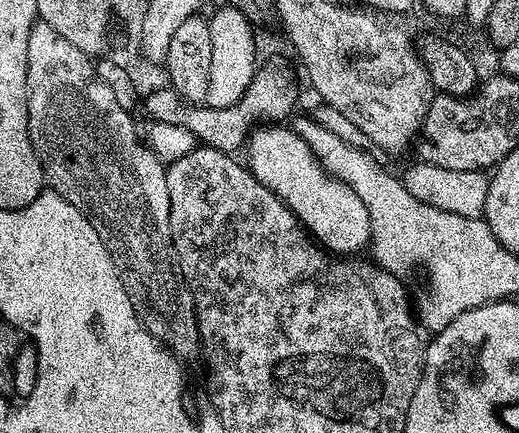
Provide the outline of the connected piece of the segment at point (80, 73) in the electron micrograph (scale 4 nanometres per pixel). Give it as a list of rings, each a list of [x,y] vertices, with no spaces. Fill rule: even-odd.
[[[39,20],[31,27],[29,48],[27,49],[27,127],[29,128],[31,143],[39,157],[39,165],[43,167],[43,178],[46,185],[48,182],[55,189],[52,191],[58,197],[64,198],[69,206],[78,208],[89,220],[89,224],[93,224],[97,236],[103,241],[108,252],[111,253],[111,261],[115,263],[115,269],[119,272],[121,284],[125,288],[125,292],[133,304],[133,312],[137,312],[141,324],[176,358],[188,360],[187,358],[196,357],[198,359],[201,354],[201,339],[197,316],[195,315],[195,295],[188,290],[186,282],[183,281],[183,273],[179,271],[179,260],[175,253],[175,245],[171,239],[171,225],[169,224],[171,205],[169,204],[169,188],[167,187],[167,172],[164,163],[160,162],[158,156],[153,153],[150,146],[141,137],[140,131],[139,134],[135,131],[135,122],[131,119],[133,117],[132,111],[121,108],[121,104],[117,104],[117,96],[113,96],[109,84],[105,84],[105,80],[101,80],[97,76],[95,67],[96,63],[92,61],[88,54],[81,52],[81,48],[69,44],[69,40],[65,40],[65,36],[61,36],[49,24]]]

